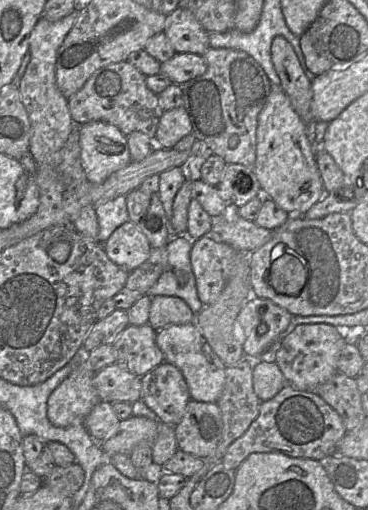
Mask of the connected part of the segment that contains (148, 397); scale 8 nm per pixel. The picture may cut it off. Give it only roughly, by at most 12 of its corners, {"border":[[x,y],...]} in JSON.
{"border":[[164,361],[141,377],[141,400],[176,425],[191,400],[182,372]]}

